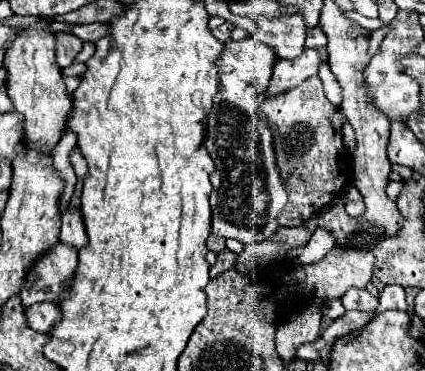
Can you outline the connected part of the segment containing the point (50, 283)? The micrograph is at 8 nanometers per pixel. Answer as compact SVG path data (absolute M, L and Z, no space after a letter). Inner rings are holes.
M56 243L44 257L36 259L36 265L28 271L24 287L20 289L22 307L30 307L38 301L58 301L62 285L72 279L78 265L78 249L72 245Z

